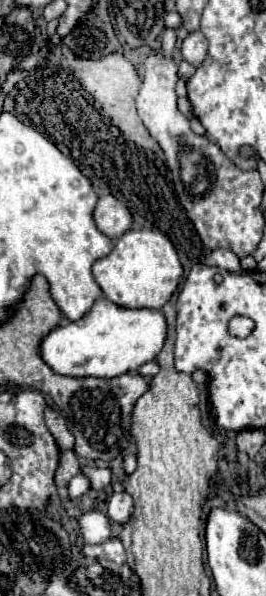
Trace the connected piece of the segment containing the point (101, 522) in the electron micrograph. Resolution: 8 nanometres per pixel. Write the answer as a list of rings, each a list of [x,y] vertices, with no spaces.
[[[101,512],[83,514],[79,524],[81,524],[81,534],[83,534],[87,544],[101,544],[101,542],[107,542],[113,536],[111,524],[109,524],[107,516],[101,514]]]

